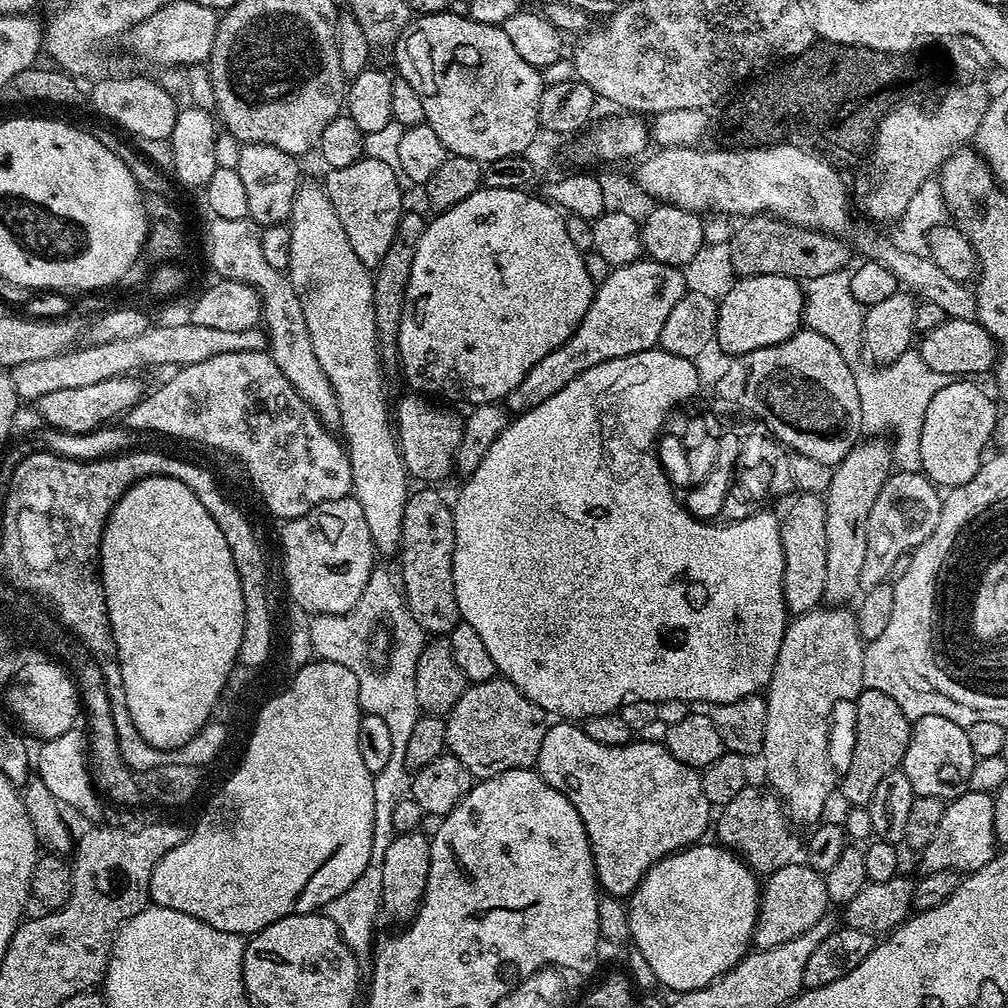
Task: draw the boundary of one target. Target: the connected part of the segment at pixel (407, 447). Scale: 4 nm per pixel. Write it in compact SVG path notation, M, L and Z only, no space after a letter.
M408 394L394 408L394 431L400 446L400 457L408 469L409 477L420 479L420 482L436 482L454 468L458 442L462 438L464 421L455 416L448 408L439 408L431 404L431 399L420 394Z

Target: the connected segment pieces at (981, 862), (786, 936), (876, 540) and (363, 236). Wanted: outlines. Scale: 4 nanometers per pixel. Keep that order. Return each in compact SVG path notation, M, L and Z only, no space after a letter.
M966 791L945 803L942 823L938 825L934 838L930 838L930 842L919 856L924 872L971 874L989 864L997 851L992 796L987 792Z
M804 862L782 866L782 870L772 873L763 881L756 910L756 925L752 931L752 944L757 949L782 946L782 942L790 942L790 938L806 934L806 930L810 930L818 918L825 916L829 908L830 901L821 873L815 872Z
M893 471L870 510L866 526L866 559L862 562L860 575L861 589L867 590L876 584L885 583L893 575L892 567L896 563L899 565L906 554L911 554L919 544L926 542L926 538L930 538L930 534L934 534L934 526L938 526L941 511L941 493L924 472Z
M365 158L345 168L333 168L327 174L329 176L322 180L324 189L328 191L334 214L338 214L338 222L342 222L342 230L346 230L346 238L350 238L354 254L358 254L364 264L379 264L386 250L390 250L400 217L406 211L400 197L401 181L397 169L385 162Z

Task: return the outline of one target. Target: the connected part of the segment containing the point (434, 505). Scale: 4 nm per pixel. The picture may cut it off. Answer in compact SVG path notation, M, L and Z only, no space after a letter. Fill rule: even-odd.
M420 486L408 497L406 514L402 514L402 542L398 553L399 579L408 612L432 638L446 638L454 626L462 623L454 594L454 518L452 508L435 492L435 487Z

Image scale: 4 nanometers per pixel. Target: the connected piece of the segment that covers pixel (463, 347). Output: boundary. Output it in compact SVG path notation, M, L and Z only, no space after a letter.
M481 186L474 194L470 194L470 198L466 198L466 202L458 202L458 206L433 215L433 220L427 221L422 238L418 242L418 254L414 254L414 270L410 270L402 326L398 334L399 371L404 372L405 382L412 387L409 389L419 390L424 394L441 392L452 400L469 400L469 405L472 406L503 401L504 397L510 394L510 390L514 390L514 386L518 386L518 382L526 378L526 374L535 364L542 362L546 354L568 341L570 334L582 322L586 310L590 310L594 285L587 273L582 253L570 242L566 230L567 219L556 205L548 203L539 195L531 196L530 193L531 191L518 188L494 190Z

